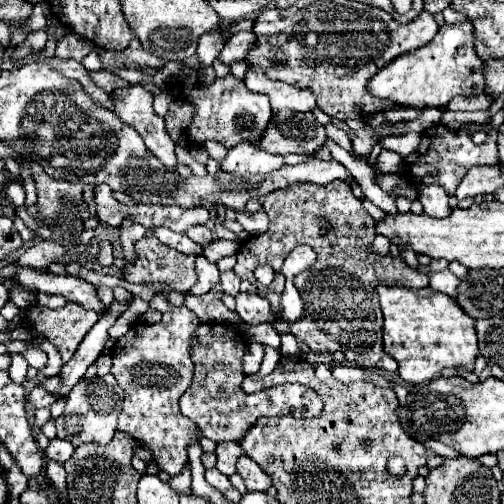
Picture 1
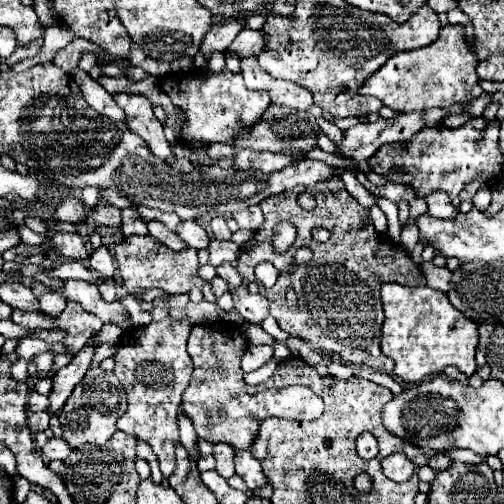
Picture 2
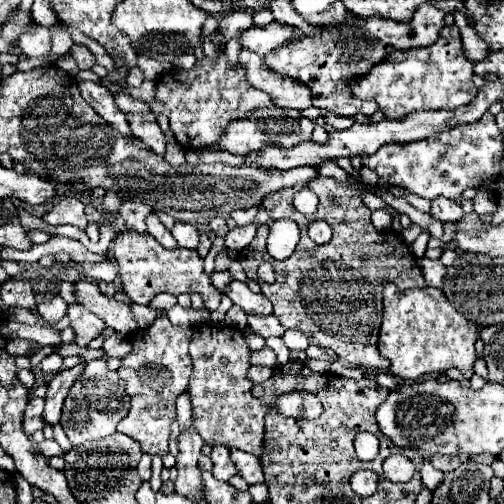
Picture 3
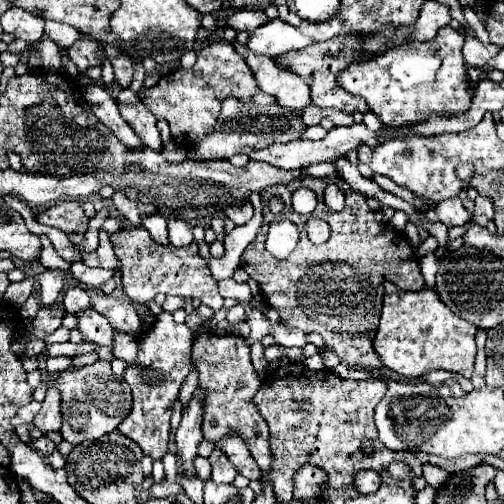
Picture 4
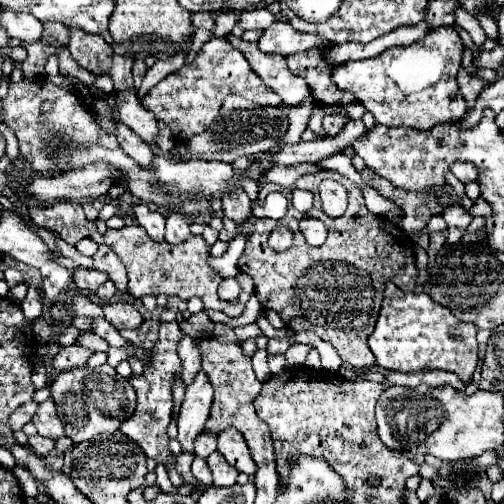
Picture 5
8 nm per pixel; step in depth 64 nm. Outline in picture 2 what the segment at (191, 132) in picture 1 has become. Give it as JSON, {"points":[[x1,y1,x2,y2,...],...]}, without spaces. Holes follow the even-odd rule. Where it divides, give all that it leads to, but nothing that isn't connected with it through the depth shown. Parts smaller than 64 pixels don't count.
{"points":[[194,68,190,74,188,72,168,74,162,78,160,88,164,94,172,98,172,104,176,104,184,112,180,140,192,150,204,148,212,142,232,146,234,134,240,132,242,128,254,126,270,106,268,92,248,90,244,86,242,74,232,74,226,68,220,74,212,72,210,68]]}

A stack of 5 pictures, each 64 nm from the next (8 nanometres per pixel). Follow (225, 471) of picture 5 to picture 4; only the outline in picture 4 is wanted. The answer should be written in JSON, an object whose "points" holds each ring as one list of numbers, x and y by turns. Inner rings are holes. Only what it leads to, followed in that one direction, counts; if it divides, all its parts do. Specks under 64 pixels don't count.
{"points":[[214,448,214,452,208,456,210,464,212,464,212,480,216,484,232,484,234,478,238,476,236,468,230,464,230,460,226,458,226,454,218,448]]}

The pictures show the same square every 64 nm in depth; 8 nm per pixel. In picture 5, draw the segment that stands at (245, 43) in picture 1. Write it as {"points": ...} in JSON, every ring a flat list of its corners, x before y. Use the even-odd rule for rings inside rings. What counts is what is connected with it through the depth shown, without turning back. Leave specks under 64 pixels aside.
{"points":[[276,22,272,24,268,30,264,30,262,38,258,40,258,48,270,54,282,54,282,56,290,56,296,52,304,52,310,48,326,48,330,46,328,40,322,40,320,36,314,34,304,34,294,30,292,26,284,26,284,22]]}

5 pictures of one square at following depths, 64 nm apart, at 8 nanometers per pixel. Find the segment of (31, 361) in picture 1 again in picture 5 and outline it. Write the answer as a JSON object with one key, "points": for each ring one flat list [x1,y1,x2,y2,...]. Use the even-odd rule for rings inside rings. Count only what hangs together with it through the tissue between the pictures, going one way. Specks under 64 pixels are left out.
{"points":[[76,344,66,346,58,352,58,356,54,358,54,368,56,370,68,370,68,368,76,368,87,365,88,358,94,354,94,350,78,346]]}

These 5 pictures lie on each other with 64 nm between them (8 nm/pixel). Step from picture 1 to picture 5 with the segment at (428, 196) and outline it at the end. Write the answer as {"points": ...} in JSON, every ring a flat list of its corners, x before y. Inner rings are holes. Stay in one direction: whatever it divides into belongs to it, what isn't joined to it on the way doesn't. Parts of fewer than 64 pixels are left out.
{"points":[[458,204,448,206,448,208,444,210,442,218,446,220,448,228,458,228,458,230,466,230,466,228,470,226,470,222,472,222,472,216,470,216,462,206,458,206]]}

